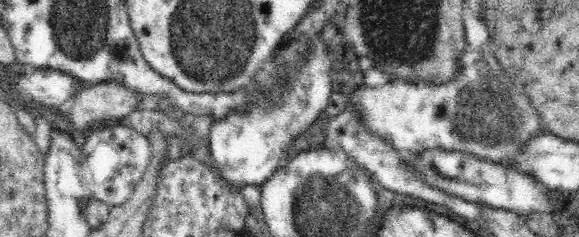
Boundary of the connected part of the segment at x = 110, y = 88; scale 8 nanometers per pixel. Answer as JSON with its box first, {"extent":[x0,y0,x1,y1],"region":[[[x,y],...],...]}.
{"extent":[68,79,144,129],"region":[[[111,79],[84,86],[75,95],[75,104],[68,116],[81,129],[88,129],[90,123],[112,119],[116,121],[128,117],[142,105],[144,93],[128,87],[124,81]]]}

